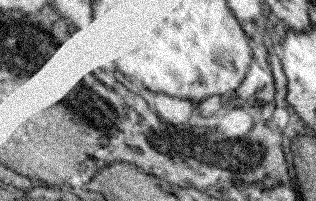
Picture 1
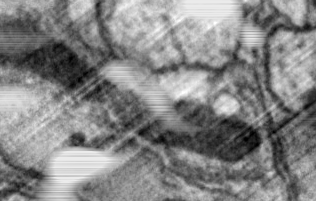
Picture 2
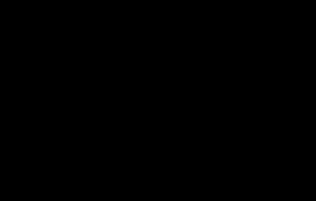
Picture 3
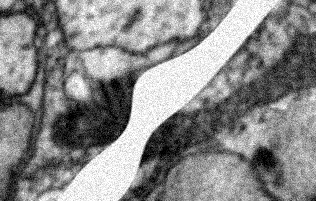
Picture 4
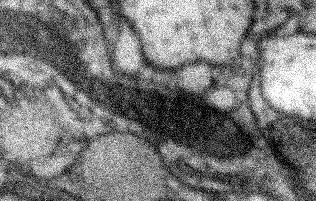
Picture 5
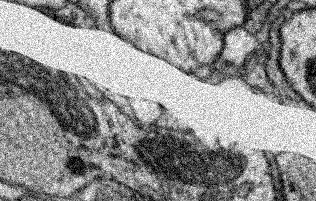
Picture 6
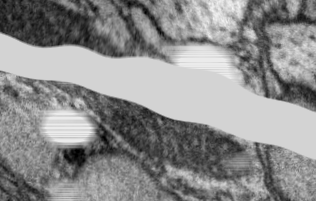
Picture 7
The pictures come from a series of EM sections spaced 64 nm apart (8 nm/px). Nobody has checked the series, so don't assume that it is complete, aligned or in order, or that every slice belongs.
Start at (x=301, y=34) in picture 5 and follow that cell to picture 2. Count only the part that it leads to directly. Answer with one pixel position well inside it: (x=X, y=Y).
(x=294, y=55)

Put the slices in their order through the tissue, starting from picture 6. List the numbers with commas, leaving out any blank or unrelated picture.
6, 1, 2, 4, 7, 5

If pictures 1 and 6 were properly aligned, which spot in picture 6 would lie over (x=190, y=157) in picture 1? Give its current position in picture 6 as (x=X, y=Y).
(x=173, y=171)

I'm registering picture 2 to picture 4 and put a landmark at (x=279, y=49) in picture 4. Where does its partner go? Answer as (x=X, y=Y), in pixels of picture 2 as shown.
(x=53, y=30)

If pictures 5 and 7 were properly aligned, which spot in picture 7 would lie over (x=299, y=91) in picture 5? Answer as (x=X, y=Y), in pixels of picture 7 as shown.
(x=307, y=68)

